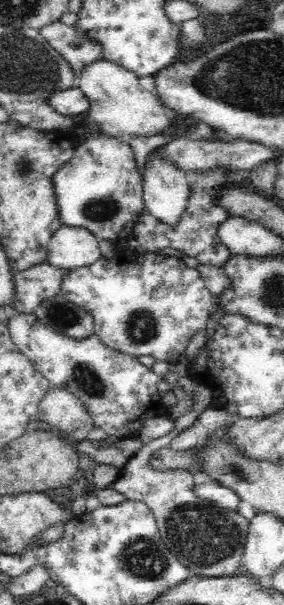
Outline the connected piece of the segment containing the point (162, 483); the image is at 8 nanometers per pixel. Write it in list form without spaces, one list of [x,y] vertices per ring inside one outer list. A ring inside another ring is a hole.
[[[198,383],[193,391],[193,403],[187,414],[175,421],[174,429],[167,435],[141,447],[120,470],[112,487],[122,492],[129,500],[145,503],[156,518],[158,529],[164,544],[190,571],[190,577],[221,577],[238,574],[242,563],[246,529],[249,519],[238,512],[221,508],[214,502],[201,499],[196,495],[194,471],[187,468],[173,468],[172,465],[157,465],[155,454],[167,446],[186,428],[190,427],[198,416],[211,406],[212,390]]]

